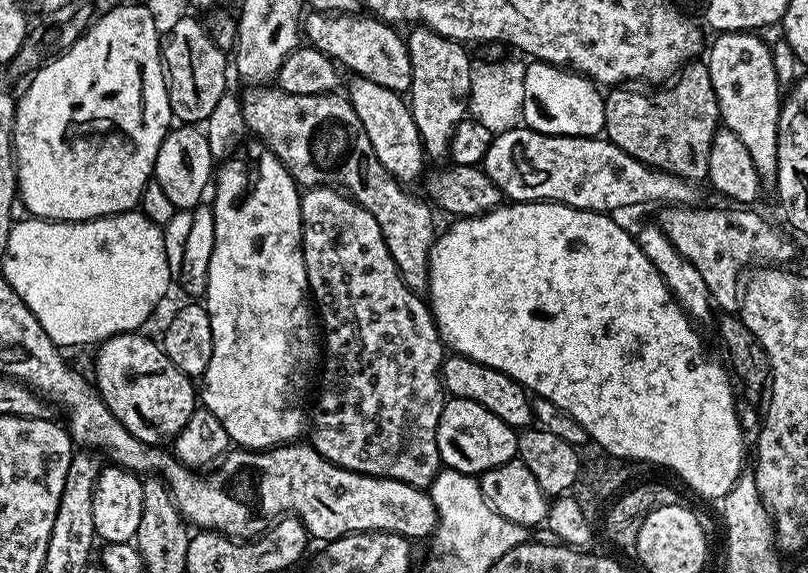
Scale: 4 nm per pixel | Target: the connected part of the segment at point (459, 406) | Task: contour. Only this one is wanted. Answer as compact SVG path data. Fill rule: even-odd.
M453 396L445 399L442 418L438 418L438 454L444 468L479 477L481 472L517 459L517 429L510 427L498 414L490 414L486 406L470 402L470 398Z

